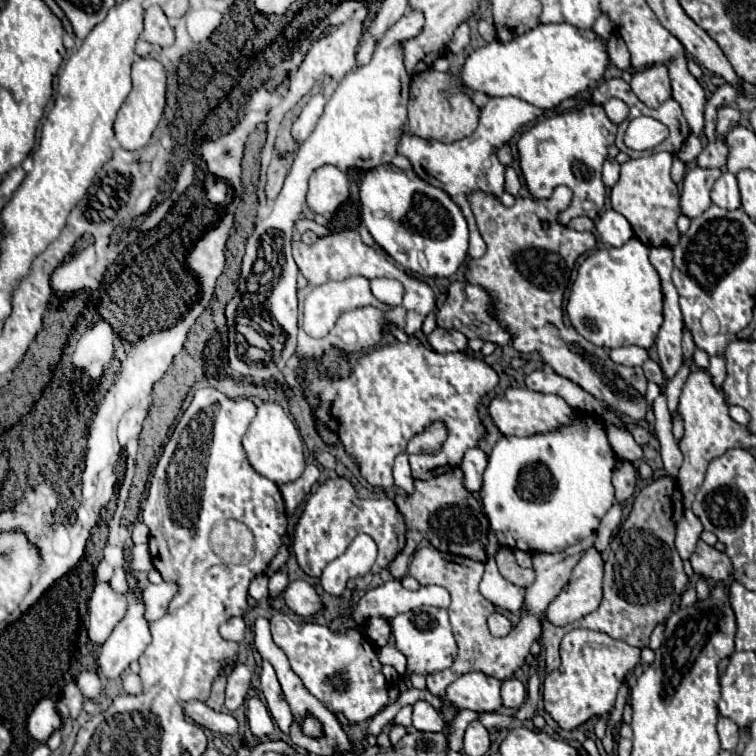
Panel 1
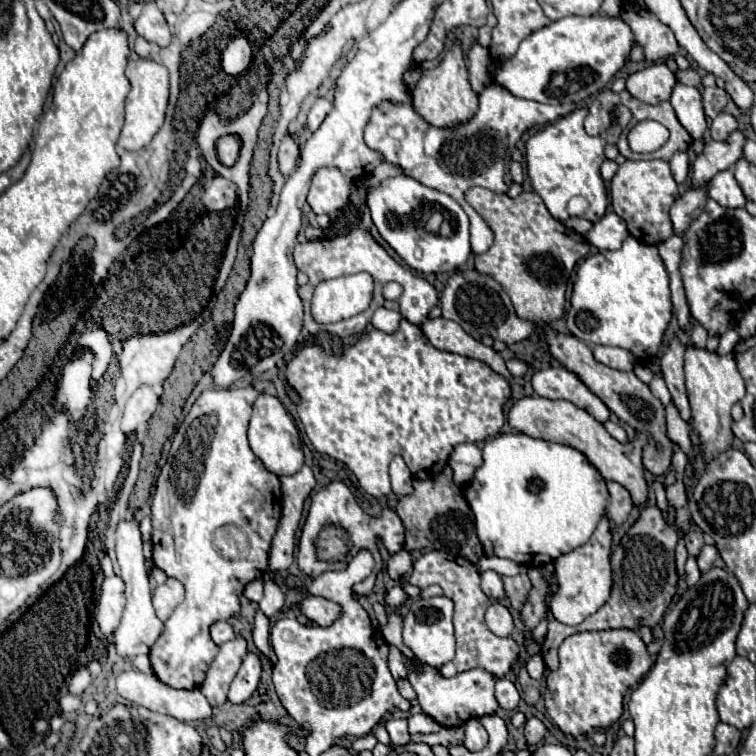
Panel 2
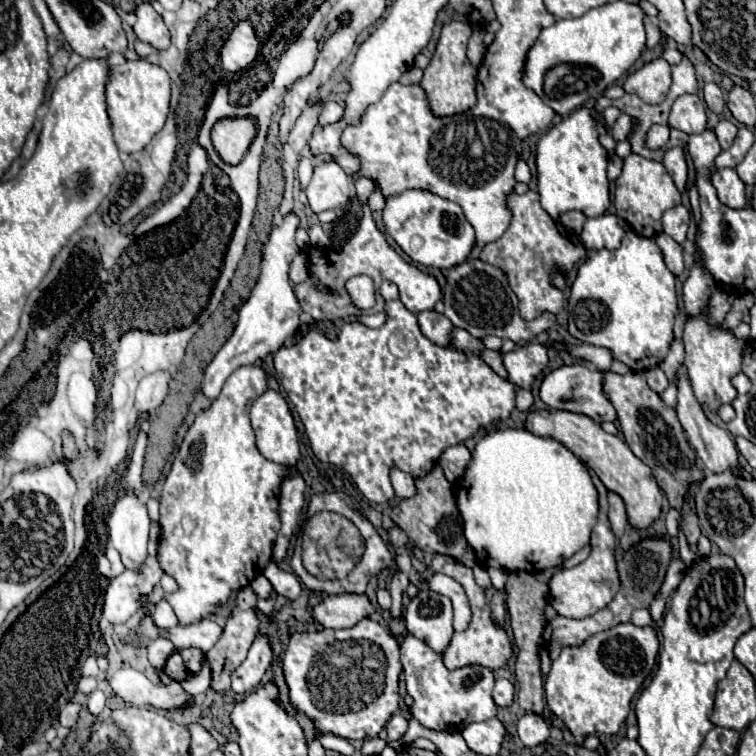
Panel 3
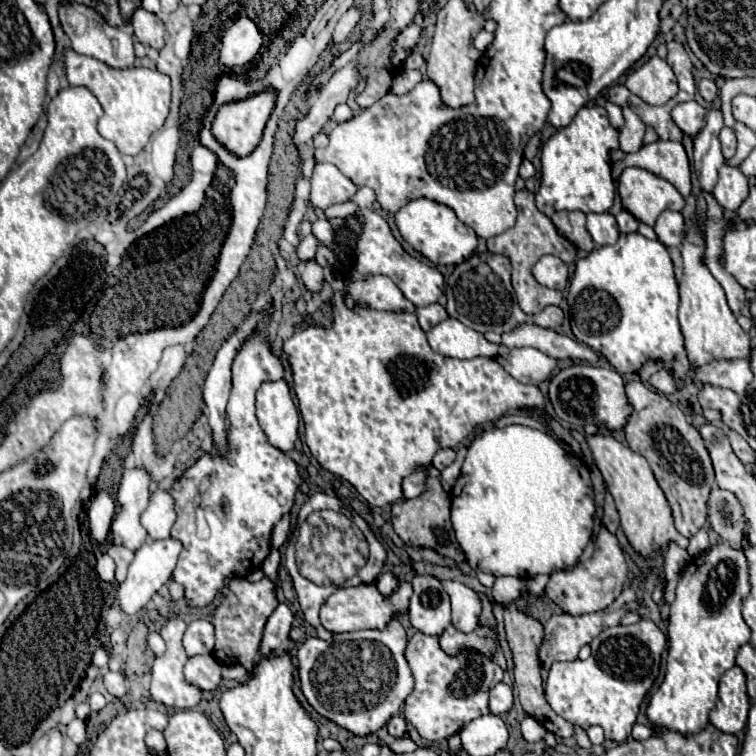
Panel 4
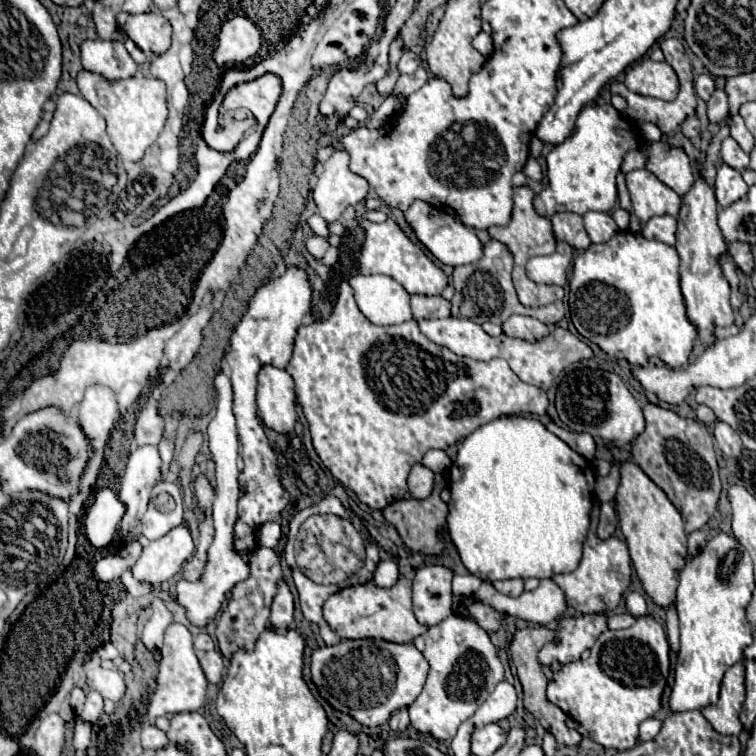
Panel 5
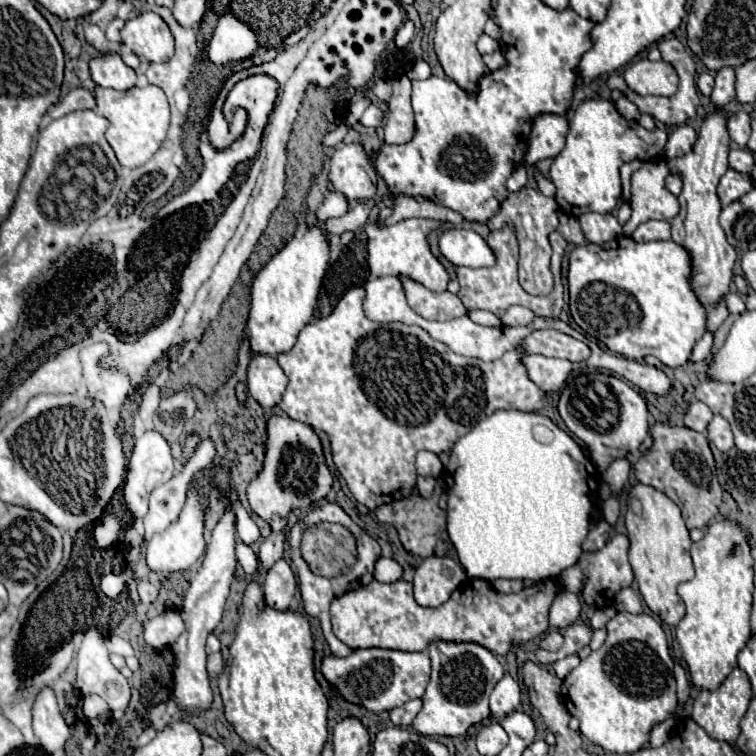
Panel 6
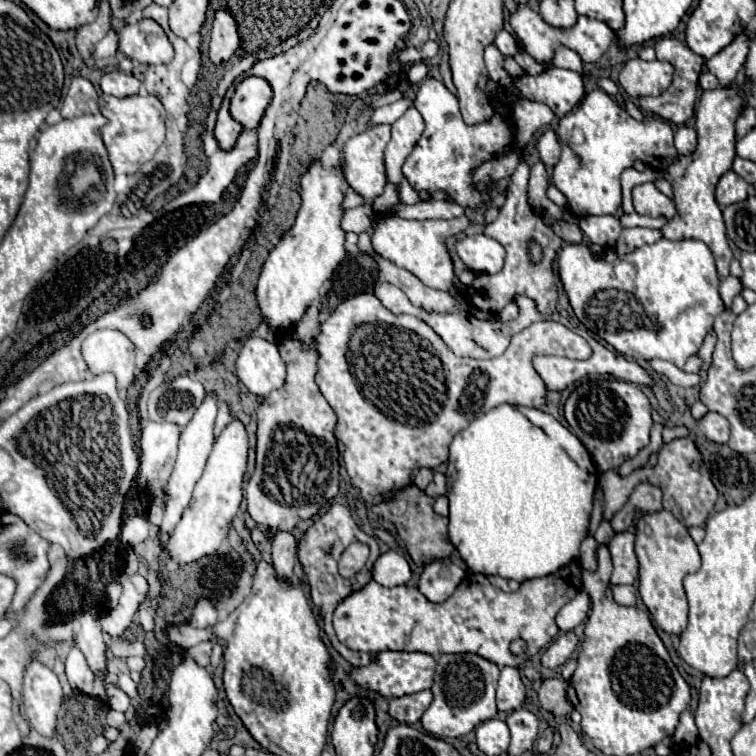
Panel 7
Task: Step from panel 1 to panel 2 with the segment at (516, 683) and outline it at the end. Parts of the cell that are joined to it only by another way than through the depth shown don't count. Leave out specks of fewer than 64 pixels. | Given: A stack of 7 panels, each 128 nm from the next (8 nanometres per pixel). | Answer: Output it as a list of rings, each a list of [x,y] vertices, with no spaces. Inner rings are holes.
[[[498,678],[496,680],[496,700],[498,700],[500,708],[514,710],[520,702],[520,692],[514,686],[514,682],[510,682],[508,678]]]

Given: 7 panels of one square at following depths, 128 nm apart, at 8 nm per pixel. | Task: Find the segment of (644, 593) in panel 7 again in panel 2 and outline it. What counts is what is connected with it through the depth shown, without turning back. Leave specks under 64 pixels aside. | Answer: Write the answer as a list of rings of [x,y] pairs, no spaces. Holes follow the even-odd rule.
[[[524,396],[512,404],[512,408],[506,414],[506,422],[510,424],[510,428],[516,428],[518,432],[522,432],[526,436],[574,446],[576,450],[586,454],[586,458],[592,462],[592,466],[596,466],[606,480],[616,480],[616,482],[624,484],[632,492],[632,500],[636,506],[646,504],[646,500],[648,500],[646,484],[648,482],[644,476],[640,452],[634,450],[632,444],[620,444],[618,440],[614,440],[598,420],[588,416],[588,412],[580,412],[580,408],[576,408],[572,402],[550,400],[550,398],[542,398],[542,396]]]

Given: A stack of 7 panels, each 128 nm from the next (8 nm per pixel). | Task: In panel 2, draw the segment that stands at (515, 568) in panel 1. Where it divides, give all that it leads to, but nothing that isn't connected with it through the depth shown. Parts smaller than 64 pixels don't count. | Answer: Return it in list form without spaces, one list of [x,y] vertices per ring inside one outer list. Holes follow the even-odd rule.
[[[516,574],[516,576],[502,576],[502,582],[504,582],[504,590],[506,590],[506,596],[508,600],[512,602],[514,608],[522,608],[526,596],[528,596],[528,590],[532,588],[530,584],[530,578],[528,574]]]

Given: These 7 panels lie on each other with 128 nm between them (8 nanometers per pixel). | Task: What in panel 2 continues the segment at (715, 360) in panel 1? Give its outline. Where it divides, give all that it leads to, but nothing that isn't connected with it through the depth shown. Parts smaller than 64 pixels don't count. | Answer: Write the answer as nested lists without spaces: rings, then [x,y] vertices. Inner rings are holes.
[[[730,328],[726,334],[722,334],[722,336],[720,336],[720,344],[718,344],[716,354],[718,354],[718,356],[732,354],[732,352],[734,352],[734,346],[738,344],[738,340],[740,340],[740,336]]]

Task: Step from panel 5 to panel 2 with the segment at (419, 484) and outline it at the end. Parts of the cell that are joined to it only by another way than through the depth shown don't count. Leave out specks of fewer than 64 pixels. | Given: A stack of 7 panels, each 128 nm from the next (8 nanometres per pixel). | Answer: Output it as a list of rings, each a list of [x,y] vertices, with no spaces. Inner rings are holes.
[[[394,456],[390,462],[390,480],[392,480],[392,490],[396,496],[406,496],[412,494],[412,474],[402,460],[402,456]]]

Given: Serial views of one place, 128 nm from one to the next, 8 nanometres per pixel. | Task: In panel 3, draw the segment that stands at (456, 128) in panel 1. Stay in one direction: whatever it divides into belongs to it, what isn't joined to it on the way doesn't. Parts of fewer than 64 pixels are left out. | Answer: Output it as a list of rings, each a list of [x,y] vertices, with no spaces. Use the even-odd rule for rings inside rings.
[[[450,22],[442,28],[436,52],[430,60],[430,66],[424,70],[424,80],[420,86],[424,88],[426,100],[430,104],[430,112],[434,116],[454,116],[470,110],[476,104],[476,68],[466,58],[466,44],[472,34],[472,26],[464,22]]]

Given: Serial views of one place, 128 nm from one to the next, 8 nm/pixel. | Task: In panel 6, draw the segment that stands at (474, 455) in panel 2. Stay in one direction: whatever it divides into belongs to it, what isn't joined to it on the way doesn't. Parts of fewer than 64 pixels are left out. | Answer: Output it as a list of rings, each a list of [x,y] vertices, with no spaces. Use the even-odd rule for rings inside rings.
[[[420,452],[416,456],[416,470],[420,476],[440,476],[442,462],[434,452]]]

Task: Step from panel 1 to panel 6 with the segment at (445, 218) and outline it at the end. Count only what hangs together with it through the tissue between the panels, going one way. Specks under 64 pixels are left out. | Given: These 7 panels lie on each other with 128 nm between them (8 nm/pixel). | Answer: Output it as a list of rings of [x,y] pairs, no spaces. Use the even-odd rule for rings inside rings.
[[[464,228],[444,230],[438,236],[438,248],[442,256],[454,266],[482,268],[496,262],[496,256],[492,256],[492,250],[488,248],[486,240],[474,230]]]

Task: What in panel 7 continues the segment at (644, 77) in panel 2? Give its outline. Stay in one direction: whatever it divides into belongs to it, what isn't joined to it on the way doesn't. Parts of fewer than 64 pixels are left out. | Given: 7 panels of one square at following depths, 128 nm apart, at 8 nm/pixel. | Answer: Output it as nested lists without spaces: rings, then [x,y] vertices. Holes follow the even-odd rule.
[[[628,60],[620,72],[620,86],[632,96],[660,96],[672,82],[674,68],[670,62]]]

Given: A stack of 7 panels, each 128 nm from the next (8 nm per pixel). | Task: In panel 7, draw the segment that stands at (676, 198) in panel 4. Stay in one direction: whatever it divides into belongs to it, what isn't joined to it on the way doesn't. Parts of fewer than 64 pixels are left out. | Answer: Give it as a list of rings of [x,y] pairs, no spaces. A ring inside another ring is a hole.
[[[652,182],[634,186],[632,198],[634,198],[634,210],[642,216],[654,216],[654,218],[664,216],[670,220],[676,214],[674,200],[664,196]]]

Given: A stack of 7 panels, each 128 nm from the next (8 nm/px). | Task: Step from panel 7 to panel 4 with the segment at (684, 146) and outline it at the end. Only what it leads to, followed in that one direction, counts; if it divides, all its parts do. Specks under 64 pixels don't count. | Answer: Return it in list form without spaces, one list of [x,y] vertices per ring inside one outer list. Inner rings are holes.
[[[694,100],[676,104],[672,110],[672,120],[688,136],[695,136],[702,130],[704,118],[706,118],[706,108]]]

